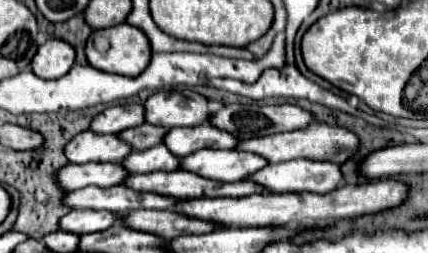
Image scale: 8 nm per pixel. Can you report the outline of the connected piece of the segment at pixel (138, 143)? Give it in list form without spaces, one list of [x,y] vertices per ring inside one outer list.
[[[144,123],[142,127],[130,127],[130,131],[120,131],[118,137],[122,141],[130,143],[130,147],[134,147],[134,151],[144,151],[144,149],[150,149],[150,147],[162,143],[164,133],[166,133],[164,127]]]

